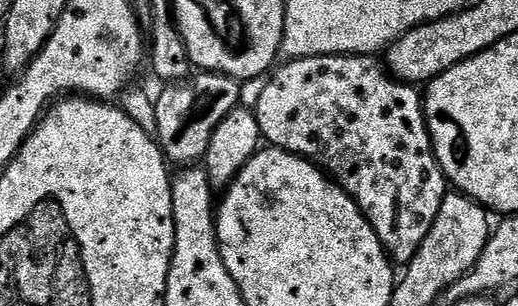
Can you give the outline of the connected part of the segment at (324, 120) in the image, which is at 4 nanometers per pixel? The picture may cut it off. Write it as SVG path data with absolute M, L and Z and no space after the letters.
M333 54L332 56L295 58L282 65L279 65L266 78L264 92L260 92L260 100L252 107L256 120L260 124L260 132L263 139L273 149L286 150L289 154L307 158L319 170L329 175L333 181L338 183L338 187L360 208L360 212L366 217L368 224L376 232L380 244L386 249L387 255L395 263L399 262L398 264L410 262L412 256L416 256L416 252L420 252L420 244L424 244L424 236L428 236L428 228L432 228L432 224L440 212L440 204L444 200L446 193L448 193L448 183L434 155L434 142L430 138L430 129L426 123L423 91L417 85L398 81L397 78L387 73L383 63L377 57L364 54Z

